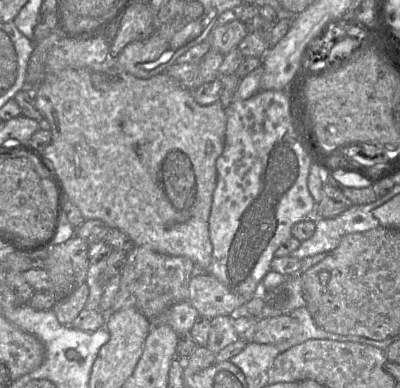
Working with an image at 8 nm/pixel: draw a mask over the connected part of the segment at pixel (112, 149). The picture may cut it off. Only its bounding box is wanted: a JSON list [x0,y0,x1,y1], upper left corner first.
[34,60,226,270]

